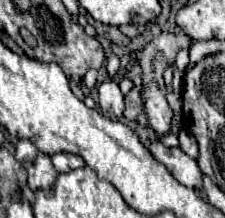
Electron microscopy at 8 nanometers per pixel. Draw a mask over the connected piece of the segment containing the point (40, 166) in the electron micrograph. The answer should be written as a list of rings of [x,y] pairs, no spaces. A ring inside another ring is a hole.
[[[40,154],[40,158],[36,158],[36,162],[28,168],[28,186],[30,190],[46,190],[52,188],[56,182],[56,168],[52,166],[50,158],[46,154]]]

